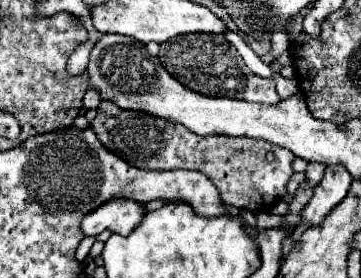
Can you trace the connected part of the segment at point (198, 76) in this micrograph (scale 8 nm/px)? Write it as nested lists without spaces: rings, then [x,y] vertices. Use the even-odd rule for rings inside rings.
[[[186,35],[180,41],[164,41],[160,45],[160,63],[164,69],[184,83],[184,87],[210,97],[234,97],[244,101],[274,105],[280,97],[274,91],[274,81],[254,75],[240,53],[226,41],[224,35]]]

